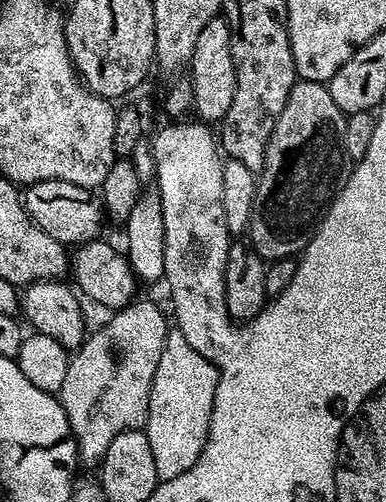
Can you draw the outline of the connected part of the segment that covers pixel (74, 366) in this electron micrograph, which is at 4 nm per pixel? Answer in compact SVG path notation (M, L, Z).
M135 298L127 307L115 310L111 315L114 316L99 331L91 330L82 346L71 354L64 385L56 392L70 422L70 434L78 442L78 457L83 464L101 464L104 453L108 453L108 445L112 445L120 433L145 428L152 377L156 377L156 365L160 365L160 353L168 330L167 312L165 315L150 299Z

